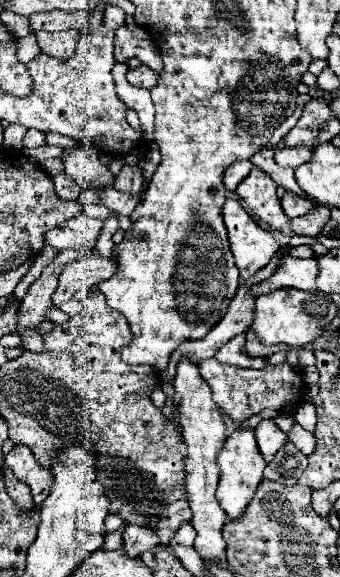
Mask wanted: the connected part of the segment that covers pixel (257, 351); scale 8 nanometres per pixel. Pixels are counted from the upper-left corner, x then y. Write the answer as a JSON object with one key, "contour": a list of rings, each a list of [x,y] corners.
{"contour":[[[247,335],[247,345],[245,347],[247,347],[247,353],[251,357],[269,357],[275,351],[287,353],[287,351],[293,349],[293,347],[285,347],[285,345],[279,345],[279,347],[261,347],[261,343],[257,343],[257,337],[255,335]]]}

